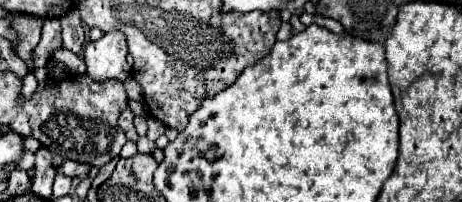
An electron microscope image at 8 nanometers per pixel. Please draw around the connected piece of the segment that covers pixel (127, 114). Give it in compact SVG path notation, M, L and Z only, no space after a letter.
M124 110L124 114L120 114L120 128L124 130L126 138L132 140L132 142L138 142L138 134L136 134L136 128L134 128L134 114L132 110Z

